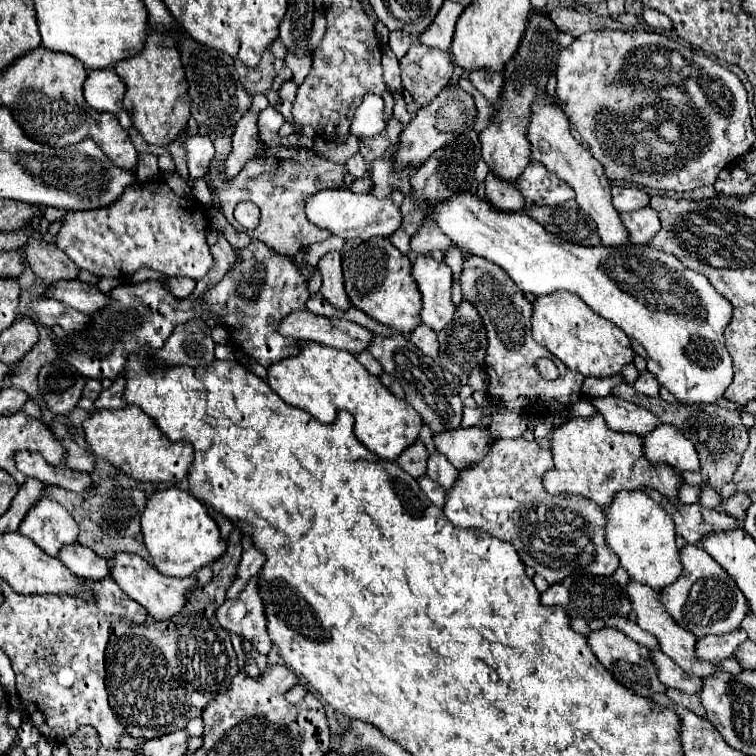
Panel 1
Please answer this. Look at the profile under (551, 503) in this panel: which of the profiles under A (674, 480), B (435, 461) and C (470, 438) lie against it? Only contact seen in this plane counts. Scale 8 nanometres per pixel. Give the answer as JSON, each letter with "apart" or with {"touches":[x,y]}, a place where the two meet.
{"A":{"touches":[565,492]},"B":{"touches":[455,481]},"C":{"touches":[480,458]}}

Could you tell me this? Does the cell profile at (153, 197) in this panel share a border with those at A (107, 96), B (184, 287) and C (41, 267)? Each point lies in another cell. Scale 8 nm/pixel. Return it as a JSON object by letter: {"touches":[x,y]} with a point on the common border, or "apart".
{"A":"apart","B":{"touches":[181,277]},"C":{"touches":[66,255]}}

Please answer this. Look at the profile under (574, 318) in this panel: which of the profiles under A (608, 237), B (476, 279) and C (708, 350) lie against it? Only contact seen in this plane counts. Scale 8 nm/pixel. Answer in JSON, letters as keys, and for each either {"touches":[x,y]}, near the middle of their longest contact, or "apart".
{"A":"apart","B":{"touches":[549,350]},"C":{"touches":[594,312]}}

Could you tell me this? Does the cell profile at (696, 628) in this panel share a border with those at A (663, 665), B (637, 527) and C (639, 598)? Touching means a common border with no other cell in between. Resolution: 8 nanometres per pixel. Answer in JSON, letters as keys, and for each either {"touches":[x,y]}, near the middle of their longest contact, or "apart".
{"A":"apart","B":{"touches":[678,574]},"C":{"touches":[673,619]}}

